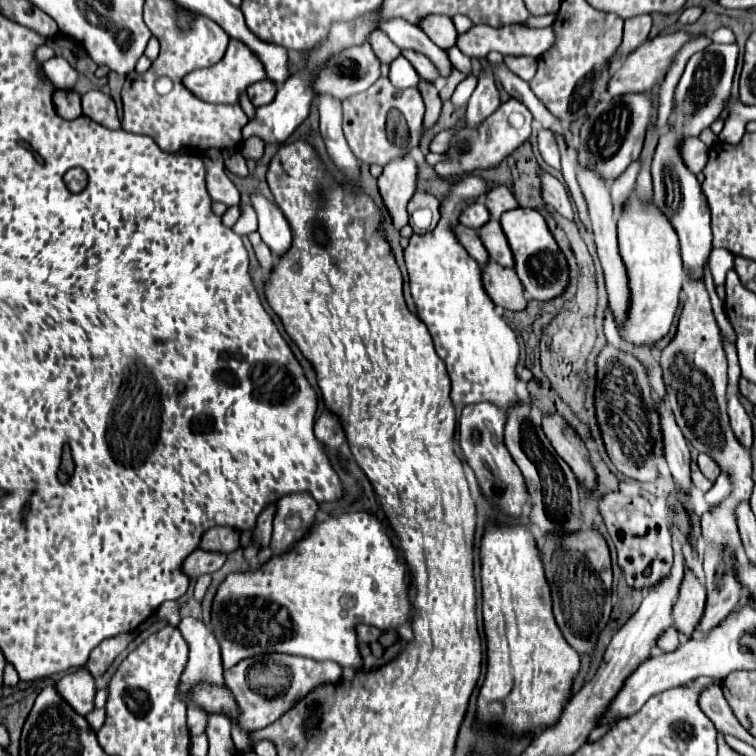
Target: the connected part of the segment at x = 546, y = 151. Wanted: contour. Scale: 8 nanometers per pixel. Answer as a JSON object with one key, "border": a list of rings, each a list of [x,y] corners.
{"border":[[[542,129],[538,133],[538,149],[550,167],[560,169],[560,151],[558,151],[558,143],[556,143],[556,137],[552,131]]]}

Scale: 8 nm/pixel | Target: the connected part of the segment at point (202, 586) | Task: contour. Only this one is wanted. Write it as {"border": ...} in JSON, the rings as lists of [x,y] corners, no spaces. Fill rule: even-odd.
{"border":[[[202,575],[202,577],[196,581],[194,597],[196,597],[196,601],[198,601],[198,603],[202,603],[202,601],[204,601],[204,595],[206,595],[206,591],[208,591],[208,587],[210,587],[210,581],[212,581],[212,577],[210,577],[210,575]]]}

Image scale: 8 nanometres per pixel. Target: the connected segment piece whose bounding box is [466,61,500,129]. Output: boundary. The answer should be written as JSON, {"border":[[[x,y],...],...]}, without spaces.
{"border":[[[482,61],[482,67],[484,67],[484,75],[478,79],[478,87],[472,93],[466,109],[470,129],[478,129],[478,125],[482,125],[482,121],[500,107],[500,91],[494,83],[490,65]]]}

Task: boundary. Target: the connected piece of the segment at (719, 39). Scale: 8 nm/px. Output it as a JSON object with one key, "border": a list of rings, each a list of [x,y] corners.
{"border":[[[720,27],[720,29],[712,31],[712,33],[706,33],[706,37],[708,37],[712,43],[734,43],[734,33],[732,33],[732,29],[728,29],[728,27]]]}

